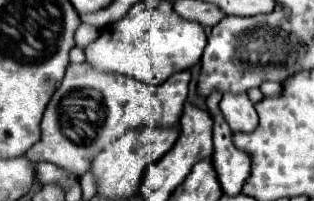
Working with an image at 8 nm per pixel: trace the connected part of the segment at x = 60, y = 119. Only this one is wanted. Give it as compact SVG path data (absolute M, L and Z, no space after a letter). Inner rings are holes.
M86 62L70 64L60 88L54 92L44 118L42 138L24 156L32 162L52 162L80 180L92 158L130 128L174 128L188 96L190 72L172 74L164 84L150 86L120 74L98 74Z

